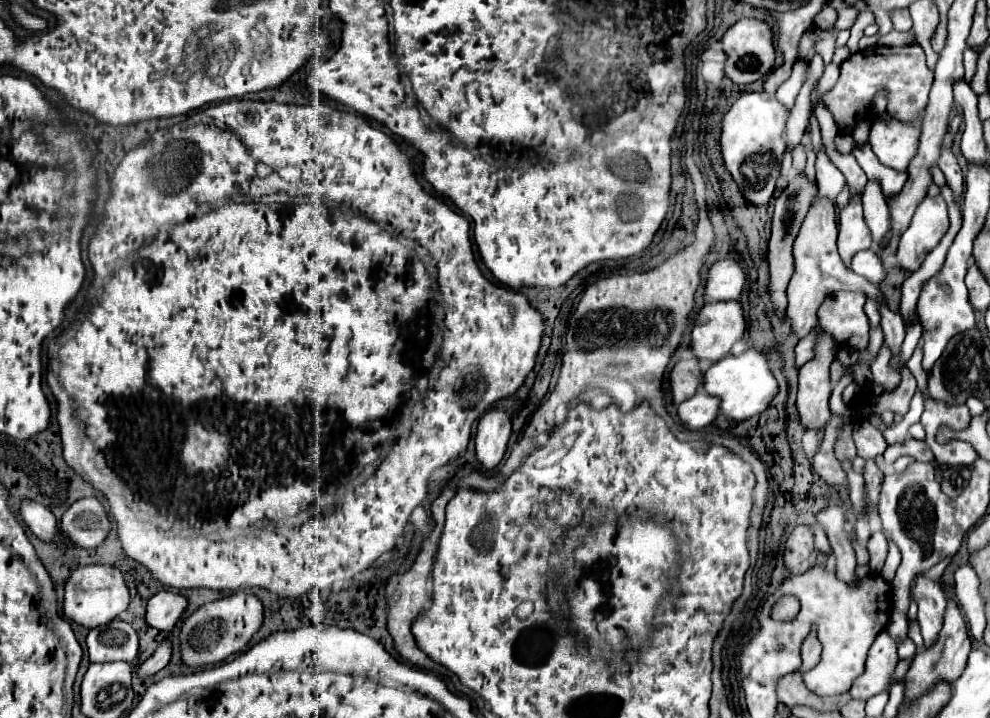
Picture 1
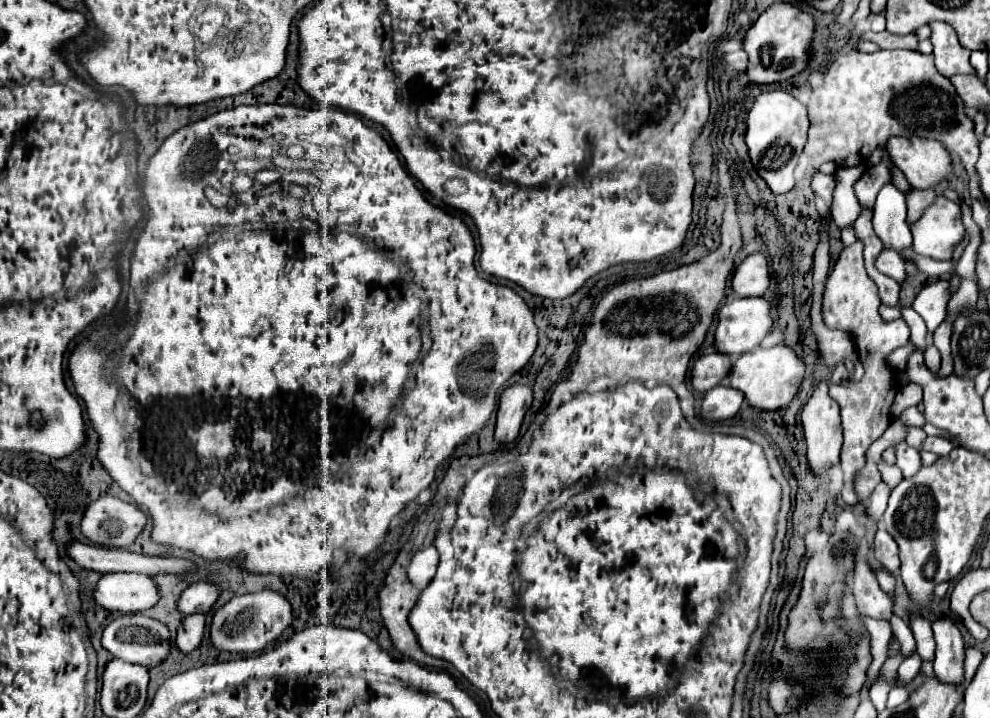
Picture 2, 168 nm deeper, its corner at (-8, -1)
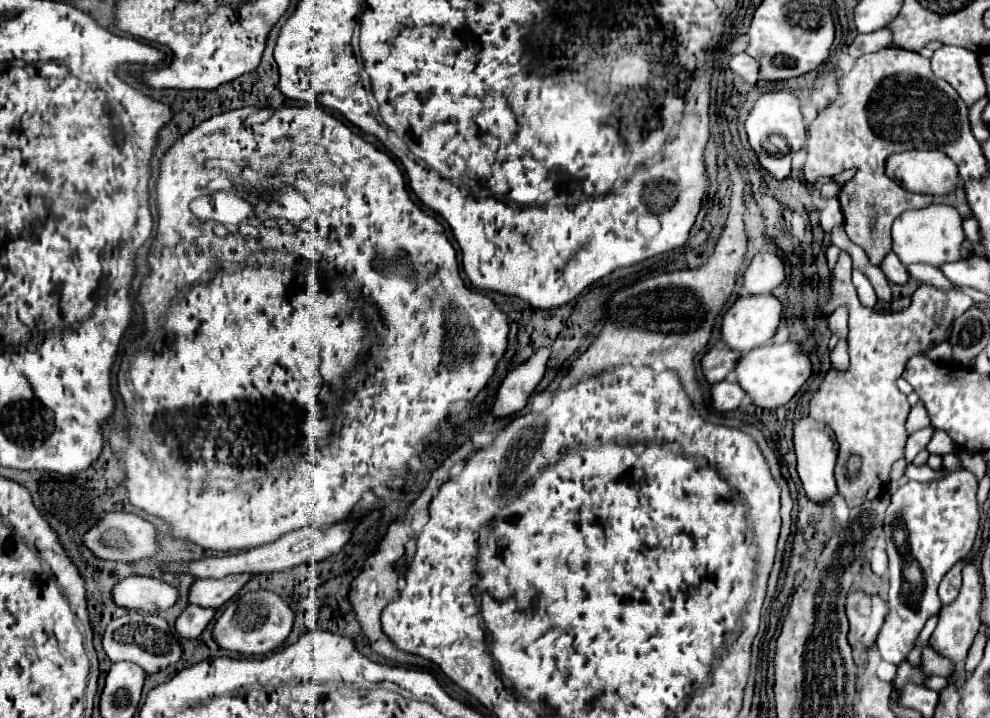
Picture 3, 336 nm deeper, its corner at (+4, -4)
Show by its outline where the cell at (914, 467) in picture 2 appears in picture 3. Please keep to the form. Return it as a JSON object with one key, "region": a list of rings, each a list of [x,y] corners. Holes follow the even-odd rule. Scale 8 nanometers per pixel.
{"region":[[[908,463],[908,465],[906,465],[906,471],[904,471],[904,477],[914,479],[914,481],[930,481],[930,479],[942,477],[942,471],[932,471],[928,465]]]}

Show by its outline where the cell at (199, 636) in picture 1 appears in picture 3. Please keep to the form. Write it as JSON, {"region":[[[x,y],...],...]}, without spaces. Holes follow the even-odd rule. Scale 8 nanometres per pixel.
{"region":[[[260,589],[254,593],[244,593],[240,599],[232,601],[214,623],[212,637],[226,651],[242,655],[264,655],[282,645],[282,641],[292,631],[292,623],[294,623],[294,613],[288,607],[288,603],[282,601],[272,591]]]}

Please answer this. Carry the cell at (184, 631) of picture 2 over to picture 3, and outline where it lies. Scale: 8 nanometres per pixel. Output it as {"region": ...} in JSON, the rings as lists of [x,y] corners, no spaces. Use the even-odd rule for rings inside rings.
{"region":[[[188,605],[176,619],[176,631],[186,639],[196,639],[204,631],[204,627],[210,623],[212,617],[214,617],[214,609]]]}

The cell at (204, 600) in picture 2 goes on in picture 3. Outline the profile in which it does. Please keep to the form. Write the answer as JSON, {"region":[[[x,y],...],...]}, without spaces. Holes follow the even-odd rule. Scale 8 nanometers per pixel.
{"region":[[[228,575],[222,579],[196,579],[188,591],[188,603],[198,607],[220,607],[226,603],[252,575]]]}

